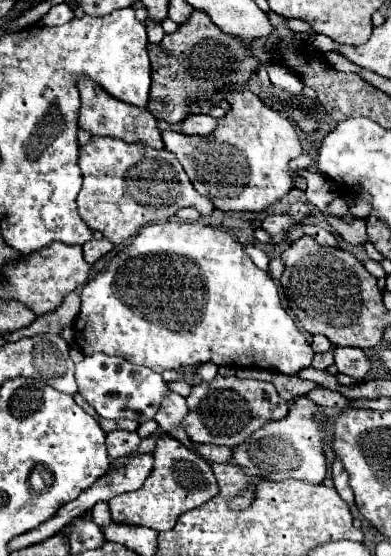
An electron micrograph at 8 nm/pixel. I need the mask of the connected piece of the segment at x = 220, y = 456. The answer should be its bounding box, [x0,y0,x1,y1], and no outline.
[194,444,232,462]

